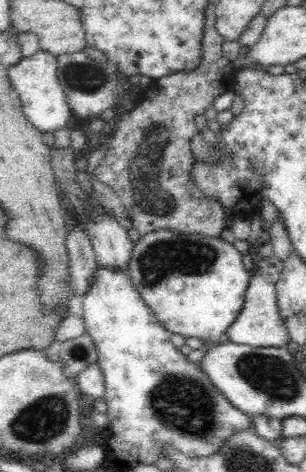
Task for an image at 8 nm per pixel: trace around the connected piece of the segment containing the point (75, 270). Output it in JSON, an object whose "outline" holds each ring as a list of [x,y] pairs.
{"outline":[[[79,225],[67,233],[66,249],[69,255],[70,286],[76,298],[70,302],[69,309],[71,314],[81,316],[81,298],[91,284],[91,276],[95,276],[98,261],[88,234]]]}

